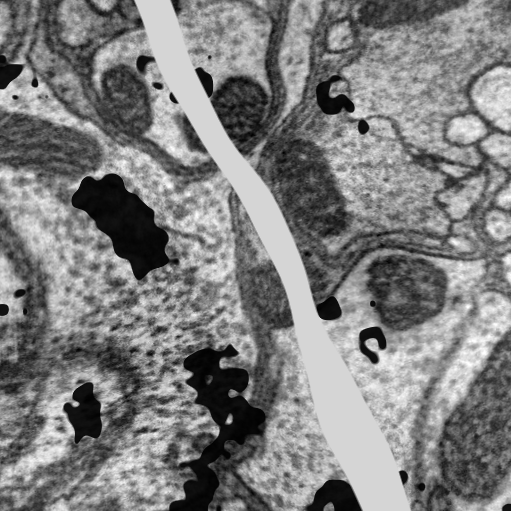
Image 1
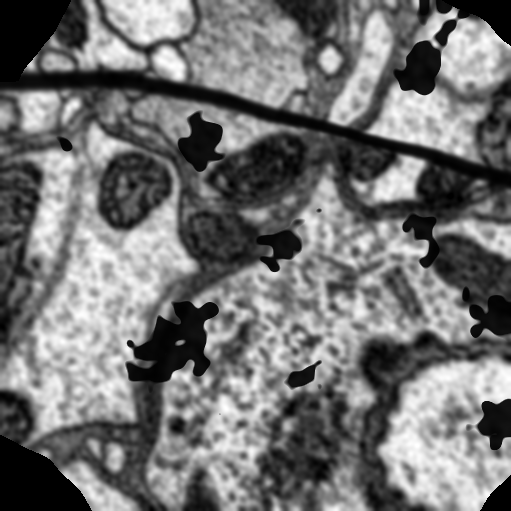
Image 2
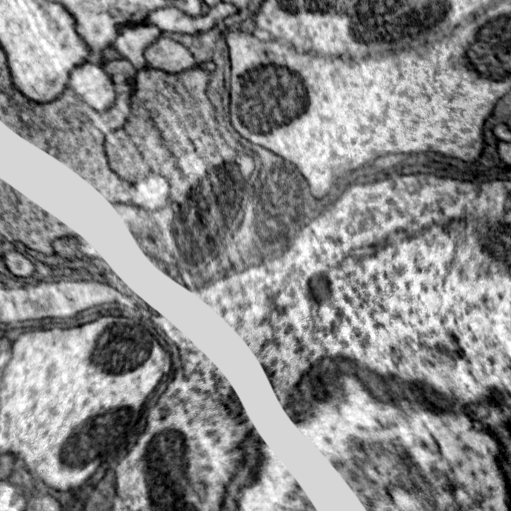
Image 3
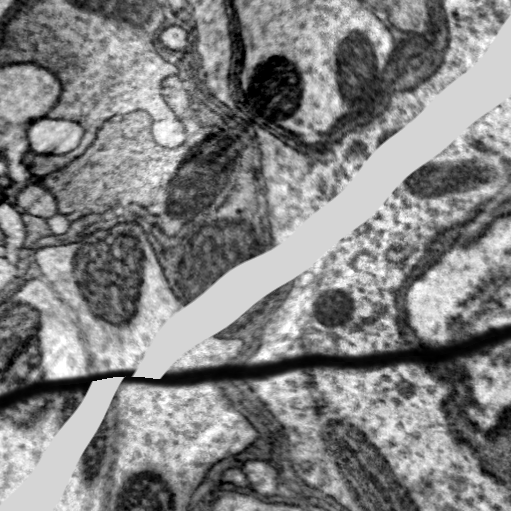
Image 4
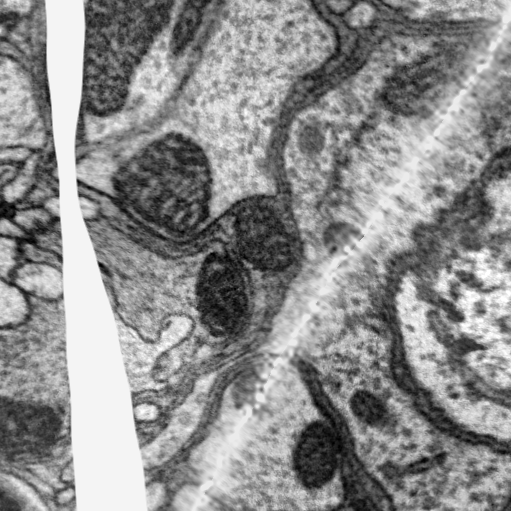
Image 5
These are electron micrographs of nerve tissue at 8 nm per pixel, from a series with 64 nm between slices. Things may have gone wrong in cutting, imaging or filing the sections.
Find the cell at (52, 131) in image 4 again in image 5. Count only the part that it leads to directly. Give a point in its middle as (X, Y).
(46, 280)

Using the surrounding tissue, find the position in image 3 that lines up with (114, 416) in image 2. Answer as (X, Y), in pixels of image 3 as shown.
(475, 142)

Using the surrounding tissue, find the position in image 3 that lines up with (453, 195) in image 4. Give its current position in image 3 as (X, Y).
(185, 463)

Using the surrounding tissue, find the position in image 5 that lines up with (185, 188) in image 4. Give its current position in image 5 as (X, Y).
(216, 278)

